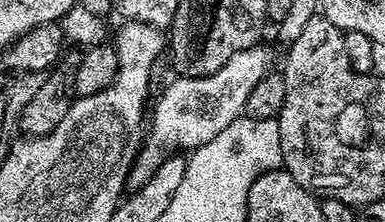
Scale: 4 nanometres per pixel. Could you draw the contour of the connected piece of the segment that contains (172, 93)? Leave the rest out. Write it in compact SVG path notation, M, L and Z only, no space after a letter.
M257 45L236 53L218 73L210 74L206 78L177 76L163 91L153 117L151 114L148 136L128 173L128 187L131 190L135 191L144 185L167 155L179 151L193 151L241 118L251 90L273 68L272 53L264 46Z

